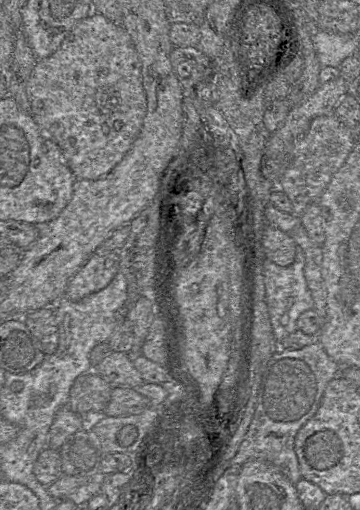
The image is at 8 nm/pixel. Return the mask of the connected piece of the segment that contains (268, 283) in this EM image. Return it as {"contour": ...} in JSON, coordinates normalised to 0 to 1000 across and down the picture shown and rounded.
{"contour":[[[822,480],[817,514],[800,524],[778,524],[747,508],[733,510],[731,539],[736,582],[761,659],[775,673],[783,665],[819,651],[828,622],[872,602],[864,575],[844,541],[847,500],[833,482]]]}

